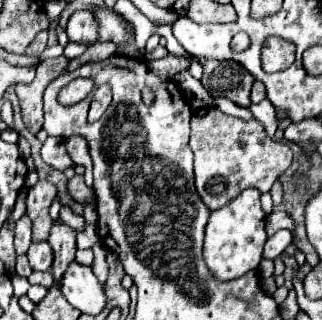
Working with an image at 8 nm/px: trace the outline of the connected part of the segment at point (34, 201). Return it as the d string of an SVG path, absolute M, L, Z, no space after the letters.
M39 181L27 193L27 215L33 221L33 241L45 241L51 231L53 219L49 217L49 205L55 199L57 189L49 181Z

